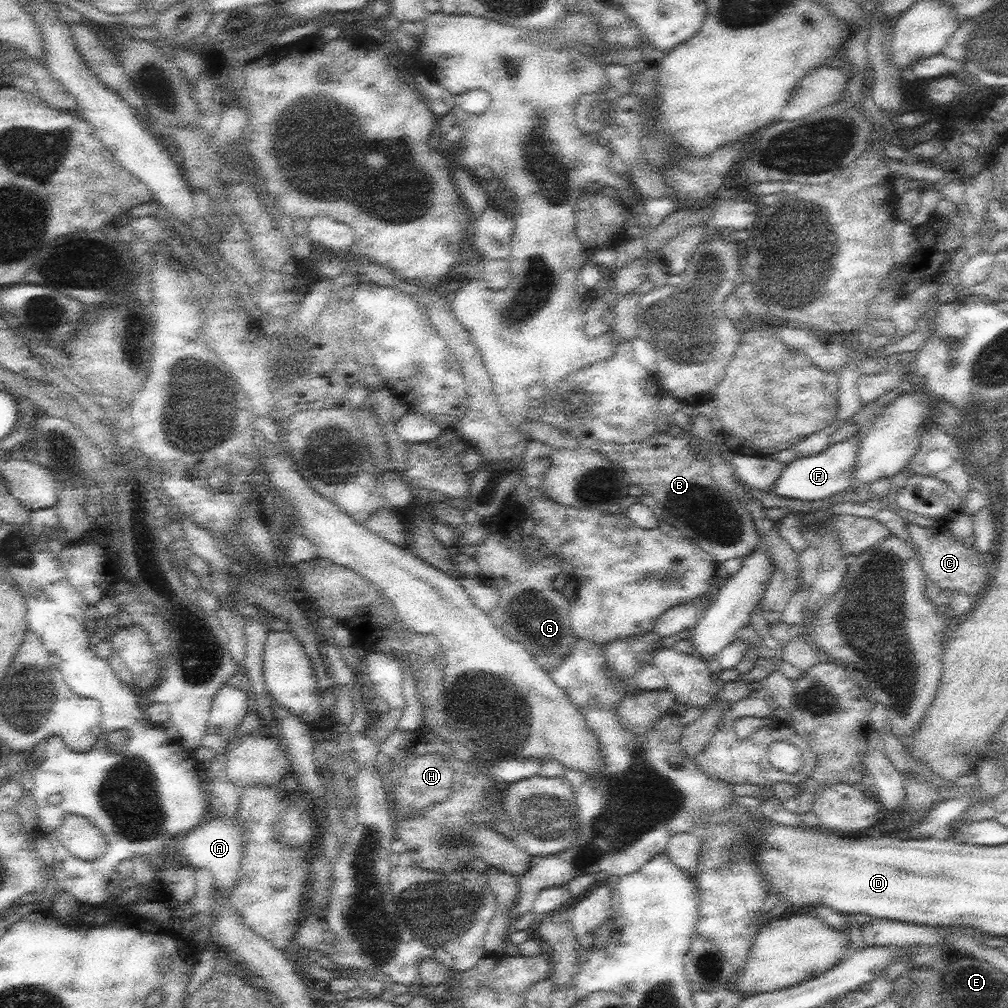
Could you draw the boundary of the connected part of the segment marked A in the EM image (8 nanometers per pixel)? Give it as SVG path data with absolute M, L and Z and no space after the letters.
M208 818L195 829L192 829L184 838L176 843L176 856L183 861L183 865L206 869L211 871L215 886L224 894L232 894L239 880L243 852L245 851L243 836L245 832L236 819L225 821L224 819Z

